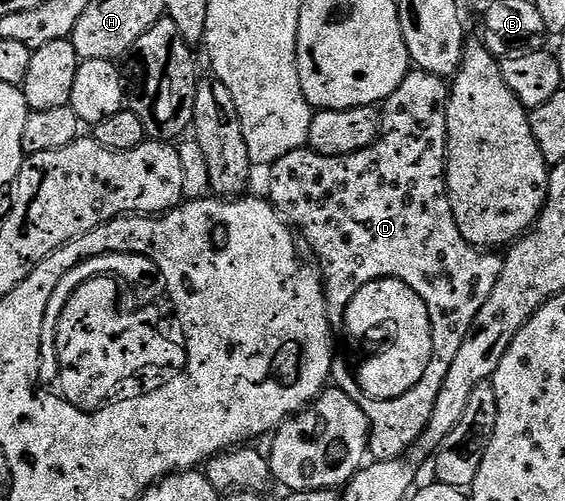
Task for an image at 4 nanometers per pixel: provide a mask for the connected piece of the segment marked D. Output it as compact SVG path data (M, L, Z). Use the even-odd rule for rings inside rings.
M422 70L408 71L407 76L391 94L387 100L381 105L381 115L379 118L379 135L368 148L357 150L348 156L322 156L320 152L312 152L310 147L304 146L293 150L289 154L285 154L281 158L277 158L277 162L270 165L269 172L271 177L267 180L267 192L269 203L279 217L291 225L292 229L301 237L302 243L315 251L314 259L317 261L317 267L323 273L323 283L327 293L327 317L331 319L332 325L339 326L343 322L343 310L348 300L353 298L353 294L357 294L357 290L361 290L361 286L370 280L377 278L385 278L392 276L393 278L401 278L401 282L405 282L409 286L413 286L413 290L417 290L417 294L421 294L421 298L425 302L425 306L429 310L429 322L433 330L433 350L435 356L429 358L429 366L425 370L425 374L421 378L421 382L414 384L405 394L401 394L392 400L374 400L372 396L366 396L364 392L356 391L353 396L353 404L356 409L361 411L362 419L366 420L369 429L369 456L372 461L377 460L398 460L410 449L412 444L416 444L419 435L427 429L429 422L429 414L433 414L433 406L437 402L437 394L441 394L441 382L445 382L445 374L449 374L449 366L453 366L453 358L457 358L457 350L461 350L461 342L465 342L467 331L473 326L473 318L477 318L477 314L481 310L481 306L485 306L485 302L489 298L489 294L493 294L493 286L497 282L497 278L503 269L503 260L500 259L494 251L484 250L482 248L474 248L466 238L461 234L461 230L457 226L457 222L453 218L453 210L451 203L447 197L447 94L449 88L445 83L444 77L434 76Z

